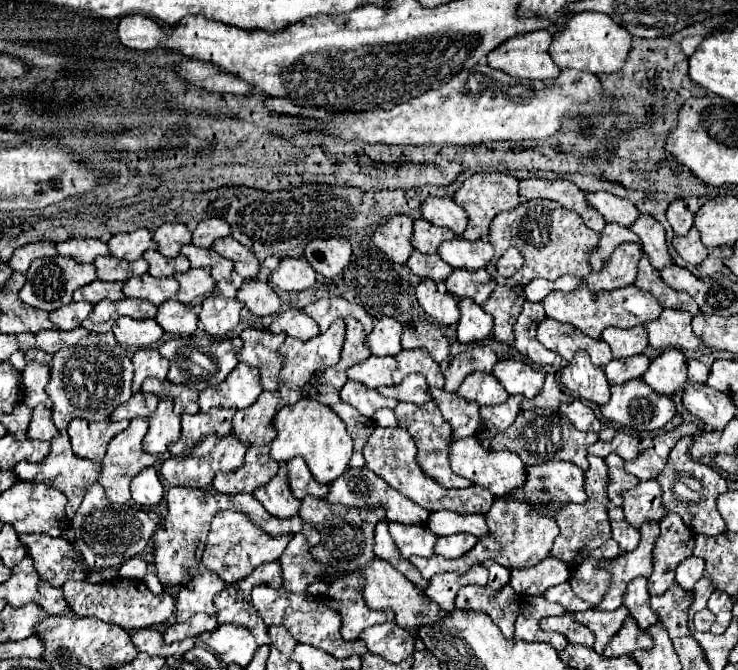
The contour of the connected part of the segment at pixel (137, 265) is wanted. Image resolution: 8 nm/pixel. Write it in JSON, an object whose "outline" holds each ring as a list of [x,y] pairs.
{"outline":[[[100,256],[94,260],[96,266],[96,276],[98,280],[128,280],[132,276],[140,276],[148,272],[148,262],[144,258],[138,258],[134,262],[124,262],[116,256]]]}

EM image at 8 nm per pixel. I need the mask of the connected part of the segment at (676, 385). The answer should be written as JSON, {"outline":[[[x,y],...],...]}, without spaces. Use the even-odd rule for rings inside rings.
{"outline":[[[668,348],[658,358],[652,360],[650,368],[642,376],[656,392],[674,394],[686,384],[686,358],[680,350]]]}

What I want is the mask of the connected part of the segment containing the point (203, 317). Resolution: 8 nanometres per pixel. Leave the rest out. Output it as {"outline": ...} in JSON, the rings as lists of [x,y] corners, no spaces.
{"outline":[[[212,294],[202,302],[202,310],[198,318],[210,336],[222,338],[236,328],[240,320],[240,310],[242,310],[242,302],[238,302],[236,298]]]}

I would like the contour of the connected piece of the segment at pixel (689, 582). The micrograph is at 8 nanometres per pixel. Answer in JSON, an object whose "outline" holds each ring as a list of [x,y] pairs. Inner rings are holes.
{"outline":[[[690,556],[686,558],[684,562],[678,564],[676,568],[676,582],[686,588],[686,590],[692,590],[694,584],[704,576],[704,560],[702,558],[696,558],[696,556]]]}

